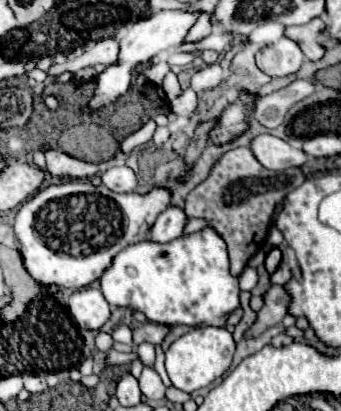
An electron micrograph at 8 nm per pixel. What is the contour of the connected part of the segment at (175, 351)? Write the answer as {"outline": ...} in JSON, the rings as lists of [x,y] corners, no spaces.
{"outline":[[[200,327],[192,329],[186,335],[178,337],[166,351],[166,371],[174,387],[194,393],[210,385],[214,379],[222,377],[222,373],[230,367],[234,355],[234,339],[232,333],[224,327]]]}

